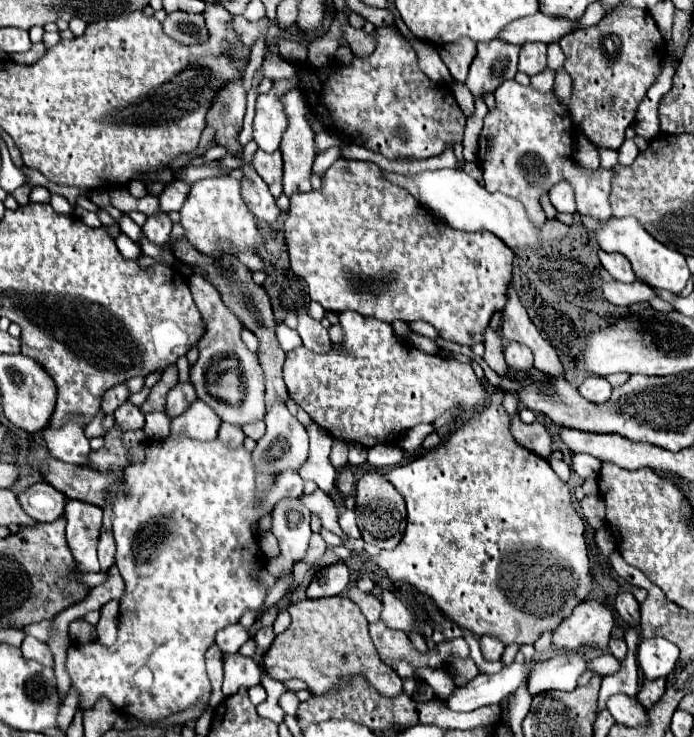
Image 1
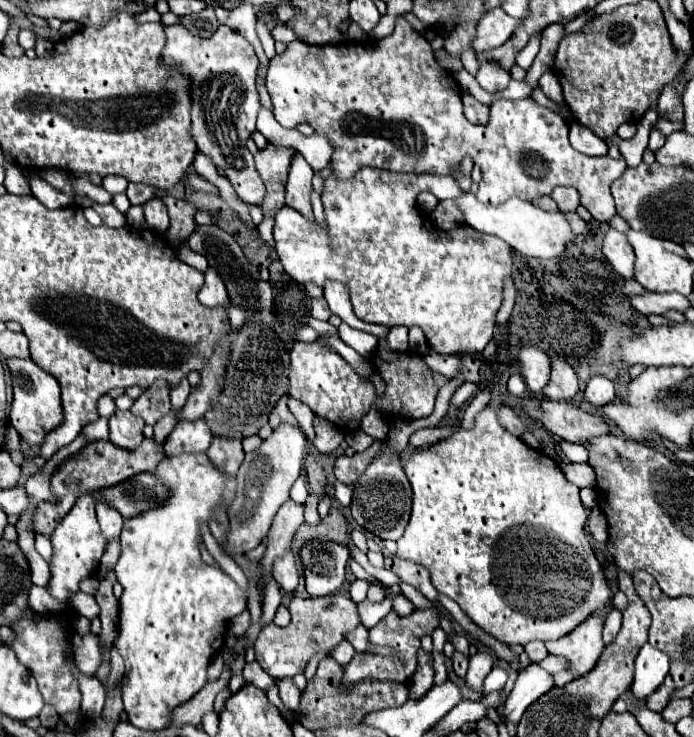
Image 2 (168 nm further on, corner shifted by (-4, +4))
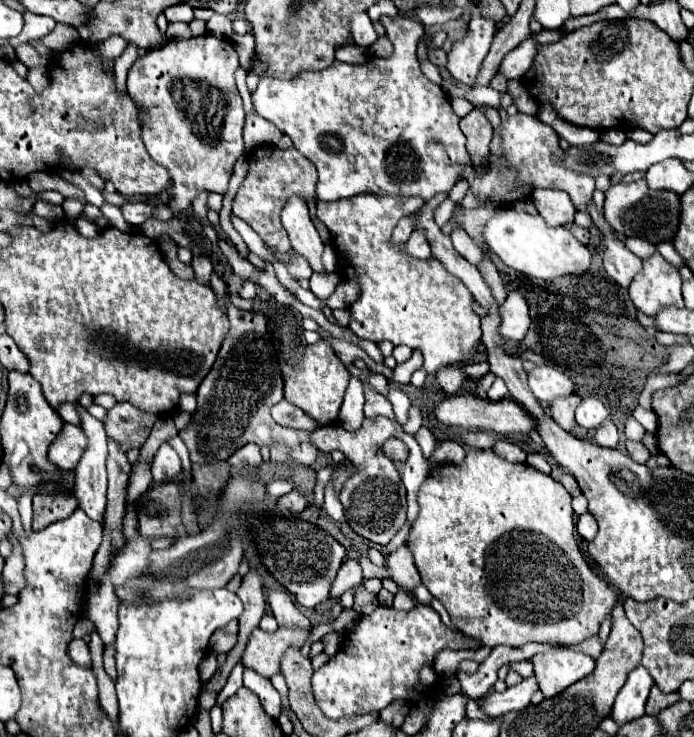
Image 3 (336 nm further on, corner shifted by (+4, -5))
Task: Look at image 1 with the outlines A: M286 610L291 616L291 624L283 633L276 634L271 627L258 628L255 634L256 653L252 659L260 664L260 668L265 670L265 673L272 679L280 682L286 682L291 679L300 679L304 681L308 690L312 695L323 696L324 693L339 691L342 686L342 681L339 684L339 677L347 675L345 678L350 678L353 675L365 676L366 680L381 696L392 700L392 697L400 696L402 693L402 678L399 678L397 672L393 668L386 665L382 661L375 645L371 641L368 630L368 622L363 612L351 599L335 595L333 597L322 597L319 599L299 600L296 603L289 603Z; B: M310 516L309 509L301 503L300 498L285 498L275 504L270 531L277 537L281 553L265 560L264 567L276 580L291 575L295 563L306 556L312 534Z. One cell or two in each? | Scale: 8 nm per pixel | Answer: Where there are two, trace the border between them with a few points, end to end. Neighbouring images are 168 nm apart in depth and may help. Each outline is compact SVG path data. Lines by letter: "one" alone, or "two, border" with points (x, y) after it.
A: two, border (276, 634), (261, 655), (260, 663)
B: one

